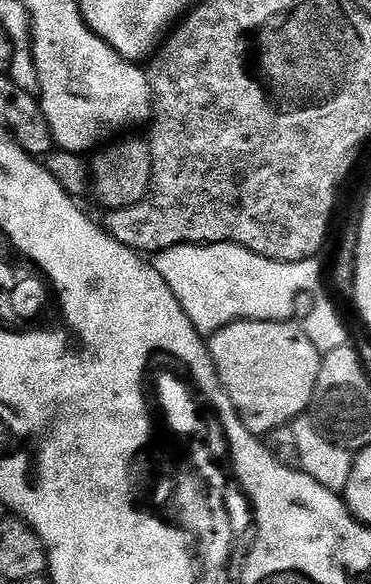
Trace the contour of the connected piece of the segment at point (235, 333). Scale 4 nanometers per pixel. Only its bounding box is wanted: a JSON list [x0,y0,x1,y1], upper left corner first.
[207,320,322,438]

